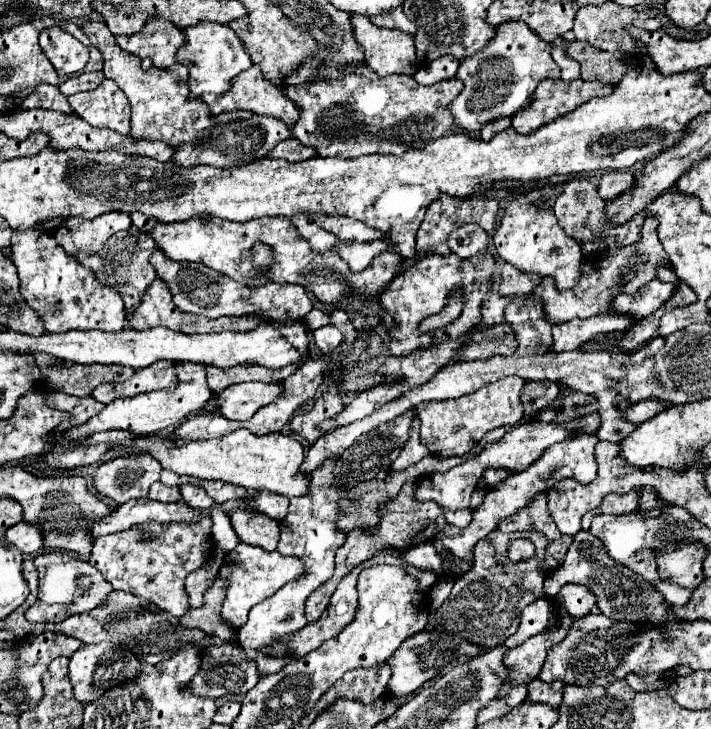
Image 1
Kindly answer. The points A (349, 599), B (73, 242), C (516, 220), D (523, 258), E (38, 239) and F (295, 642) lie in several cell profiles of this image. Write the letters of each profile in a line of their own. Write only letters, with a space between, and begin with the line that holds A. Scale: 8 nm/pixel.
A F
B
C D
E

